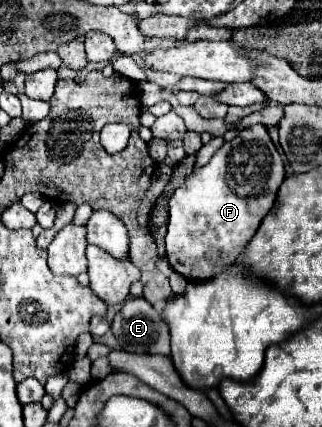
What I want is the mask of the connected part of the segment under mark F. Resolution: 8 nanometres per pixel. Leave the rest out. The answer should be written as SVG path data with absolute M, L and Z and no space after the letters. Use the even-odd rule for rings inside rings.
M251 125L243 129L235 139L225 141L223 147L211 157L211 161L205 167L195 169L169 199L169 223L165 237L169 265L193 283L213 279L217 275L217 261L223 259L223 265L233 263L243 247L251 241L261 219L271 211L283 179L283 161L267 133L267 127Z

